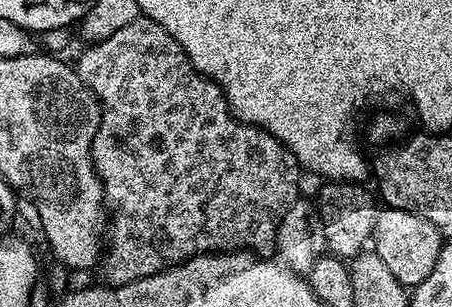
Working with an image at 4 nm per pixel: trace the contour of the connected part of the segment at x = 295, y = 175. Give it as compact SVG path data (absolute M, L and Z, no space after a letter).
M140 16L125 28L120 28L113 36L93 45L86 45L85 51L75 61L75 69L81 82L88 90L92 90L94 98L101 104L101 123L95 132L93 141L93 167L97 179L105 187L105 197L111 203L111 225L107 230L107 249L103 254L99 271L105 277L104 281L111 286L131 284L135 280L143 280L152 274L168 270L170 266L177 266L193 258L197 254L211 254L214 252L228 252L231 250L248 250L258 256L269 256L276 251L279 224L291 208L291 204L298 201L297 185L301 182L302 167L297 164L297 157L287 149L273 134L260 130L258 126L251 126L241 121L234 111L229 109L229 101L221 95L216 82L204 78L191 64L189 57L179 48L171 32L164 30L149 18Z

